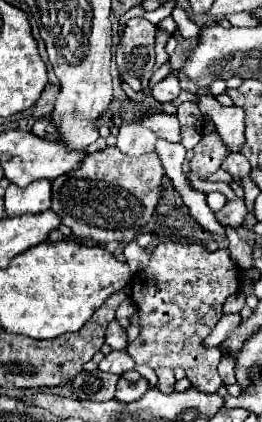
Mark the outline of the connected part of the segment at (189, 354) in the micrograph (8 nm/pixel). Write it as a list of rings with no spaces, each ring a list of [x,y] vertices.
[[[163,242],[151,254],[151,262],[145,270],[137,272],[131,282],[131,300],[139,310],[141,334],[127,346],[127,354],[135,360],[135,364],[147,364],[155,370],[159,382],[157,388],[165,394],[175,390],[173,370],[181,366],[185,370],[185,378],[191,386],[201,392],[217,392],[221,388],[221,378],[217,374],[219,348],[207,348],[205,338],[211,334],[219,318],[223,316],[223,302],[227,296],[239,292],[239,266],[229,258],[227,250],[209,252],[203,244],[185,244],[185,242]]]

